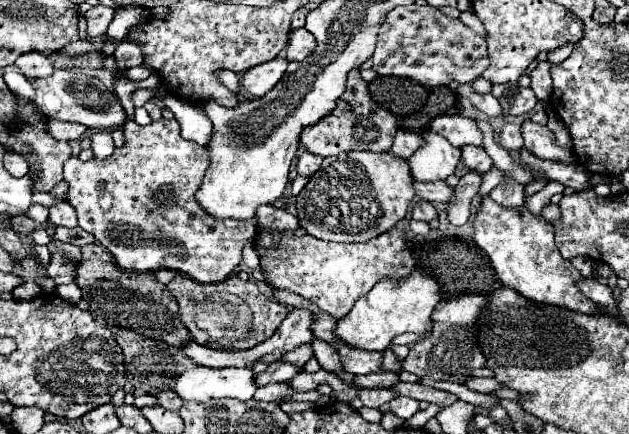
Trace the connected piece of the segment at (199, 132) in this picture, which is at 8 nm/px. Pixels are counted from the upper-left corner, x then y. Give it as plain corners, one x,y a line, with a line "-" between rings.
155,92
155,98
159,98
165,108
169,108
175,114
175,120
181,126
181,136
185,140
197,142
201,146
205,146
211,140
211,120
203,114
203,110
199,106
193,106
185,100
179,100
175,96
167,96
161,92

